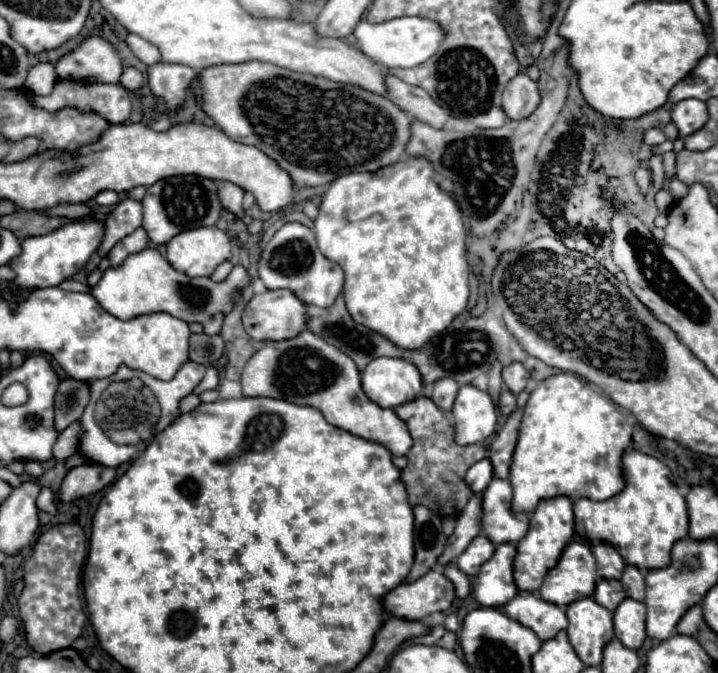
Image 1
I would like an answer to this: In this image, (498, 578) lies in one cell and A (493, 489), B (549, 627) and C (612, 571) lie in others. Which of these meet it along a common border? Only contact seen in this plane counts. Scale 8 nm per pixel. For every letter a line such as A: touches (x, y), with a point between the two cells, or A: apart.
A: touches (505, 543)
B: touches (509, 599)
C: apart

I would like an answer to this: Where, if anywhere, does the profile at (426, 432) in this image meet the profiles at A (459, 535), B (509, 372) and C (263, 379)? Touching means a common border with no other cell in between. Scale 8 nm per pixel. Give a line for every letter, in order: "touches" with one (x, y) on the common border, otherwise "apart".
A: touches (464, 506)
B: apart
C: touches (406, 427)

